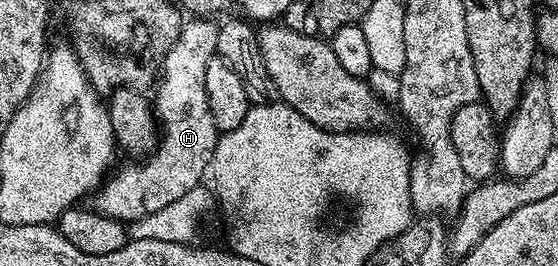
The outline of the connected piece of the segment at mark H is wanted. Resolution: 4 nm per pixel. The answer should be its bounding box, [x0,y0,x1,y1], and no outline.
[95,17,219,224]

